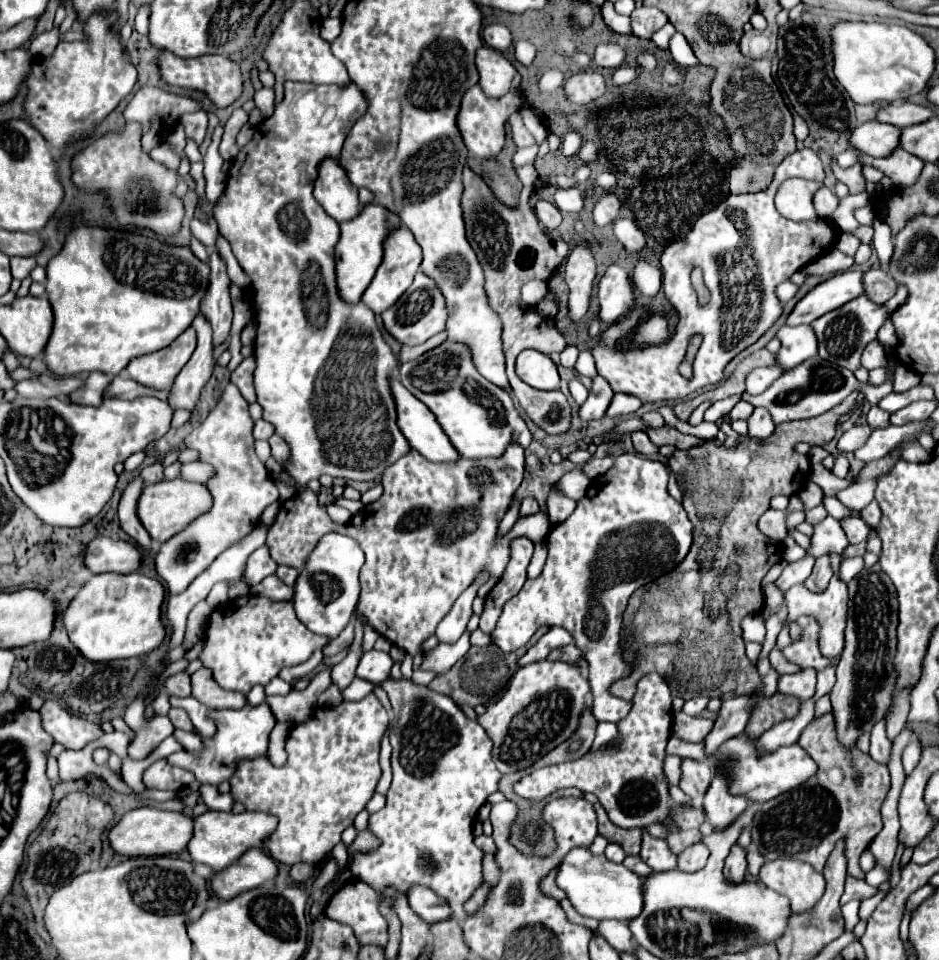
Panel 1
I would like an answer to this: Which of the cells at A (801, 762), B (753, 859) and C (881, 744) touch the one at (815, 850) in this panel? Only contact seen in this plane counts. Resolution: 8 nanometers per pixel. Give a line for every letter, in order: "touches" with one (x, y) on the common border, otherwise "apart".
A: touches (804, 781)
B: touches (759, 853)
C: touches (875, 760)

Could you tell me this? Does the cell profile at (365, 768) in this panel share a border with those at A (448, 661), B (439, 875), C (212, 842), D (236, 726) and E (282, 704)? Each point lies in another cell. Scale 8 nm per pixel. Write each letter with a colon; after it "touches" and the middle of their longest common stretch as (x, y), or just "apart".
A: apart
B: touches (388, 725)
C: touches (265, 813)
D: touches (244, 758)
E: touches (305, 719)

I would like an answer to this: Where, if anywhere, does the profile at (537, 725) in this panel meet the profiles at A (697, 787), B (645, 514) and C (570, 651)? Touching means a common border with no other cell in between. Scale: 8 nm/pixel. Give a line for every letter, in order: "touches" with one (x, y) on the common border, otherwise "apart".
A: apart
B: touches (588, 682)
C: touches (563, 661)

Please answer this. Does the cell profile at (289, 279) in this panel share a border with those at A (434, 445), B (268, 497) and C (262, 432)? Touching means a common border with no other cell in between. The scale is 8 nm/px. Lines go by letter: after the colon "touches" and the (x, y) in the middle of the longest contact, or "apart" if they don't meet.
A: touches (396, 413)
B: touches (277, 490)
C: touches (269, 423)

